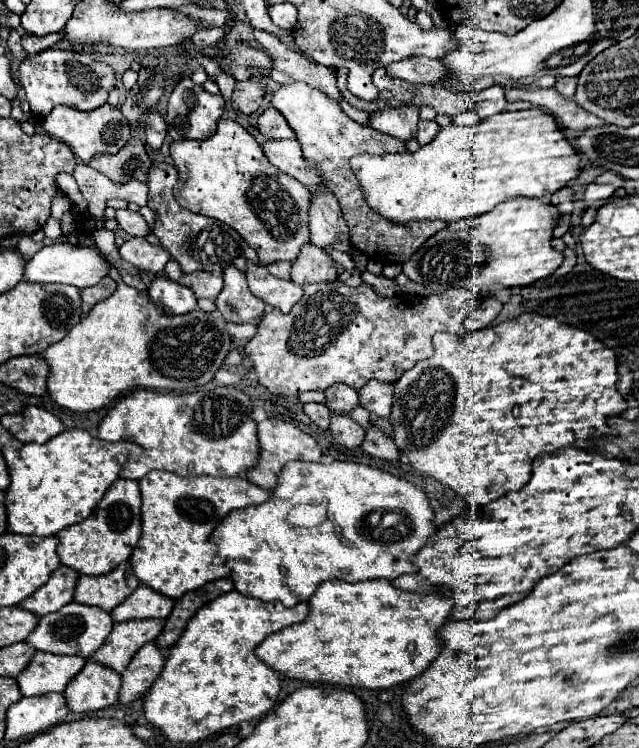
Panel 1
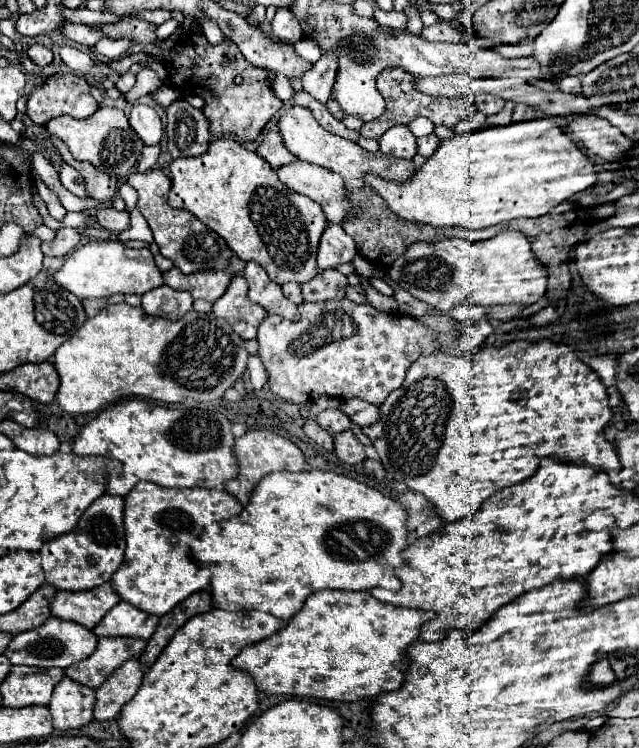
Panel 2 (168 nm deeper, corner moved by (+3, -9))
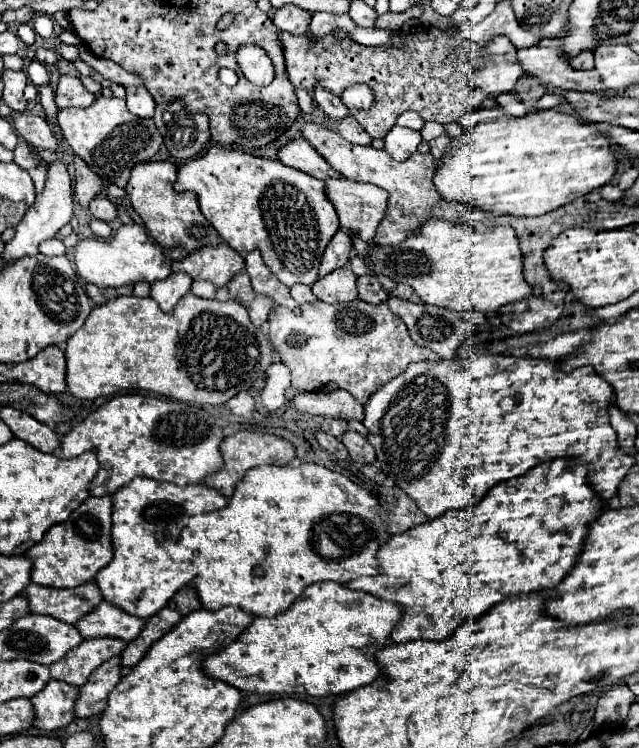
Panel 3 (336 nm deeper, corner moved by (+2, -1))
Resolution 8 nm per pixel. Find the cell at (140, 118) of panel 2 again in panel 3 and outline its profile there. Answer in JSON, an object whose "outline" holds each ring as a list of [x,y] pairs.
{"outline":[[[126,86],[126,106],[138,118],[152,118],[156,108],[154,98],[144,86]]]}

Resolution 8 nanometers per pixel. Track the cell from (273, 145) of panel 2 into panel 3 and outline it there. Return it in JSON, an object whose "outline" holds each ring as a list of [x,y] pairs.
{"outline":[[[296,138],[288,146],[284,146],[278,152],[278,160],[282,164],[302,170],[318,180],[330,180],[334,176],[340,176],[304,138]]]}

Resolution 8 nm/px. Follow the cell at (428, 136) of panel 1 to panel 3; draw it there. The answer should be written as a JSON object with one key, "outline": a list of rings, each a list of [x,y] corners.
{"outline":[[[440,136],[440,138],[434,138],[430,142],[430,154],[440,162],[446,154],[448,154],[448,148],[450,148],[450,142],[452,138],[450,136]]]}

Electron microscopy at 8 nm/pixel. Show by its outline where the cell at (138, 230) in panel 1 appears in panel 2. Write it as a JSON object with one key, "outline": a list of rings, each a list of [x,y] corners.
{"outline":[[[99,208],[97,222],[111,232],[123,232],[129,228],[129,212],[117,212],[113,208]]]}

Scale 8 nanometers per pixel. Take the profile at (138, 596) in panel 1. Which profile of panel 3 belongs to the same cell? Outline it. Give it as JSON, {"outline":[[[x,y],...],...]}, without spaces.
{"outline":[[[100,602],[100,606],[94,612],[88,612],[84,618],[76,622],[78,632],[84,638],[118,638],[124,642],[136,638],[142,626],[142,618],[130,616],[108,602]]]}

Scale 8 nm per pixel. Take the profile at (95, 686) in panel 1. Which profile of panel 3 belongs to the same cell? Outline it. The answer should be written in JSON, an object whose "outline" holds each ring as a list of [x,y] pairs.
{"outline":[[[50,680],[36,696],[30,698],[34,708],[34,728],[58,730],[74,720],[74,700],[78,696],[76,686]]]}

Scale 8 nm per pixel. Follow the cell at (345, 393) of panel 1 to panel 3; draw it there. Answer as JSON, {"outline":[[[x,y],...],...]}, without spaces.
{"outline":[[[324,418],[320,430],[326,432],[326,434],[330,434],[330,436],[340,438],[340,436],[348,430],[348,422],[344,422],[344,420],[340,420],[340,418]]]}

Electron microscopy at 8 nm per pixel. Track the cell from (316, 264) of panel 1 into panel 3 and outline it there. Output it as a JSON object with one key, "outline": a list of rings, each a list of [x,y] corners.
{"outline":[[[344,266],[334,270],[332,274],[320,278],[314,282],[312,292],[316,298],[320,298],[322,302],[328,304],[336,304],[336,302],[350,302],[358,298],[358,290],[356,290],[356,274]]]}

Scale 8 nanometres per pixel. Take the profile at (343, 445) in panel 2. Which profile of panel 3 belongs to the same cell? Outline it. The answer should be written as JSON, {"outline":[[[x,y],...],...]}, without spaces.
{"outline":[[[352,430],[346,432],[342,436],[342,442],[344,442],[344,446],[346,446],[352,462],[360,462],[360,464],[372,464],[374,462],[374,448],[358,432],[352,432]]]}

